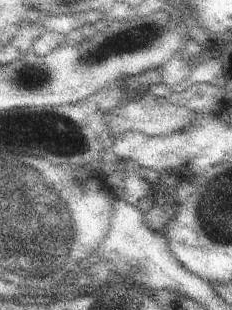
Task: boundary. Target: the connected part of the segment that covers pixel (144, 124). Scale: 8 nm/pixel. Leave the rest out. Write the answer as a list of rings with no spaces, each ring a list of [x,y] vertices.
[[[126,99],[126,105],[120,103],[120,107],[116,107],[114,111],[104,113],[104,121],[114,139],[126,131],[144,133],[150,137],[170,135],[192,123],[196,117],[196,109],[190,111],[188,105],[162,101],[156,107],[146,107],[130,99]]]

